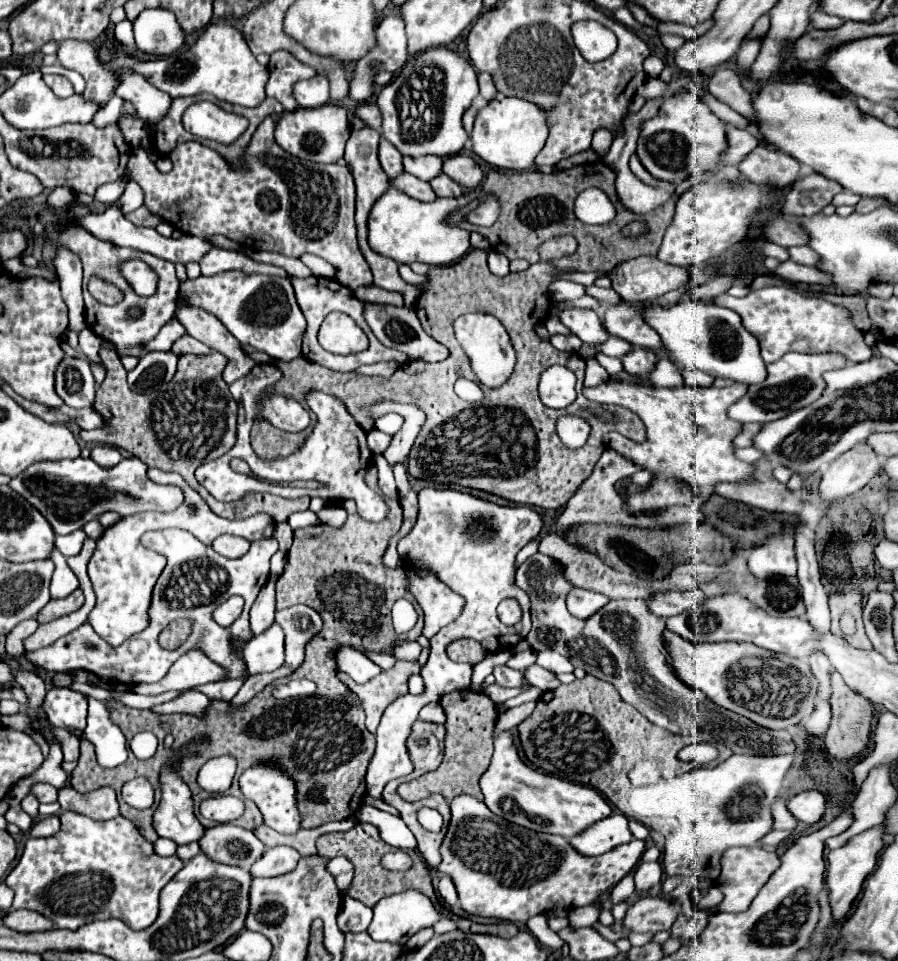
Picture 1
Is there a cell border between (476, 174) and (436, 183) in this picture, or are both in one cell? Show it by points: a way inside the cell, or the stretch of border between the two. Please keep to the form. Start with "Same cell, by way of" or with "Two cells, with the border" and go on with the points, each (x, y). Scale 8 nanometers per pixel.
Two cells, with the border (443, 171), (448, 176), (450, 176), (450, 178), (452, 178), (454, 182), (457, 182), (466, 191)

